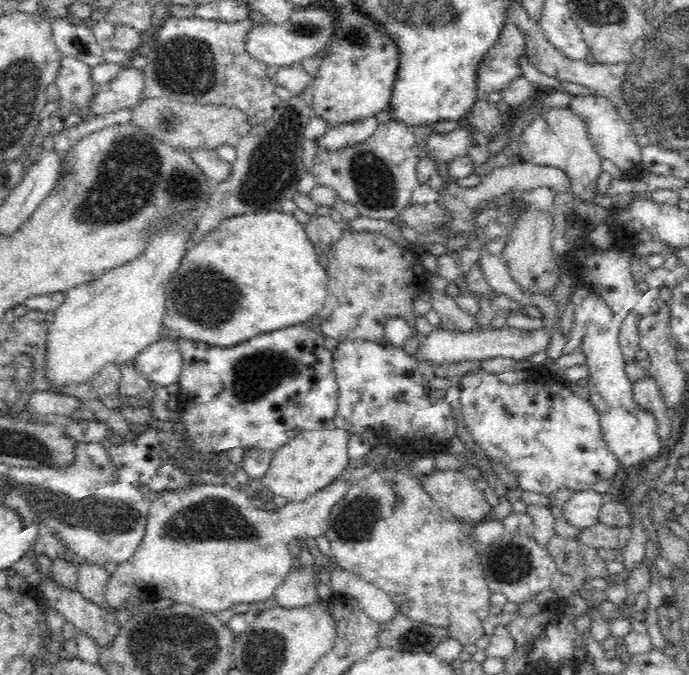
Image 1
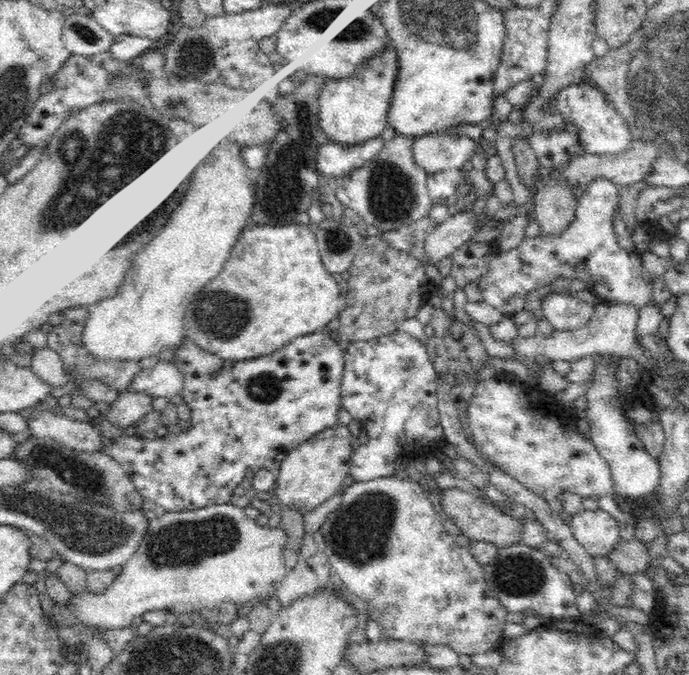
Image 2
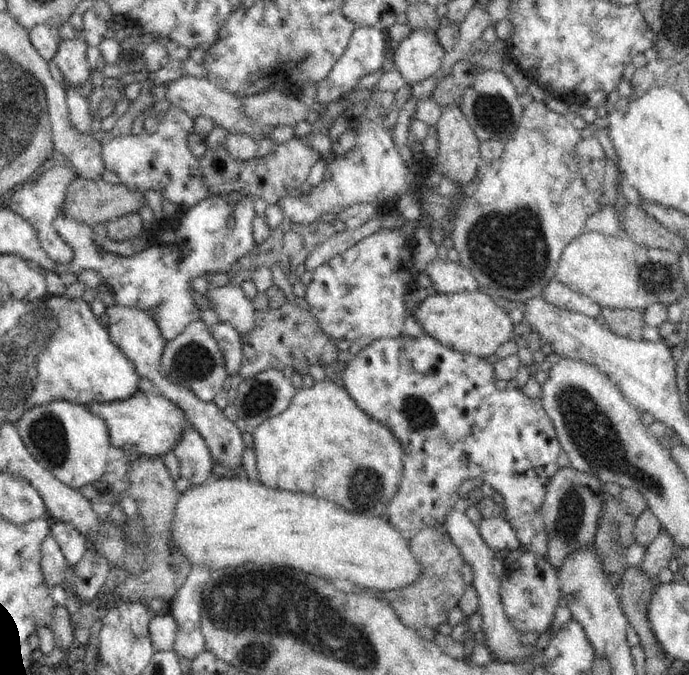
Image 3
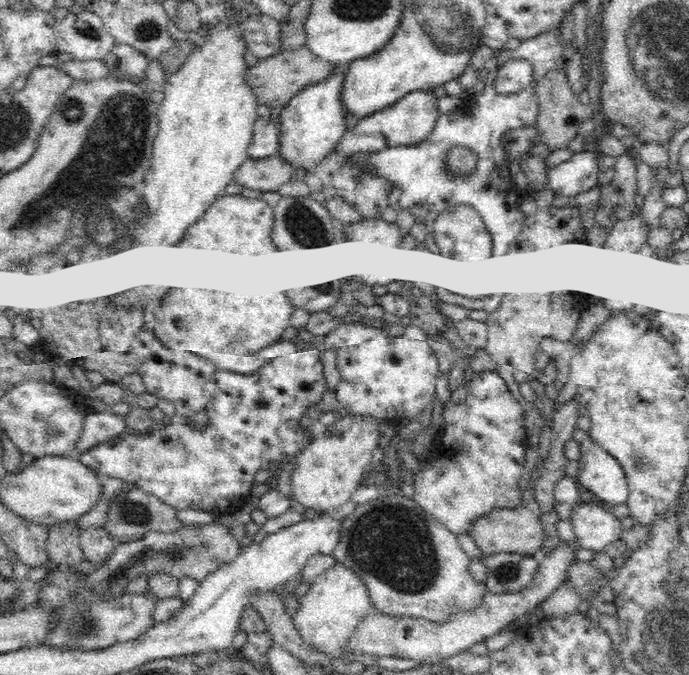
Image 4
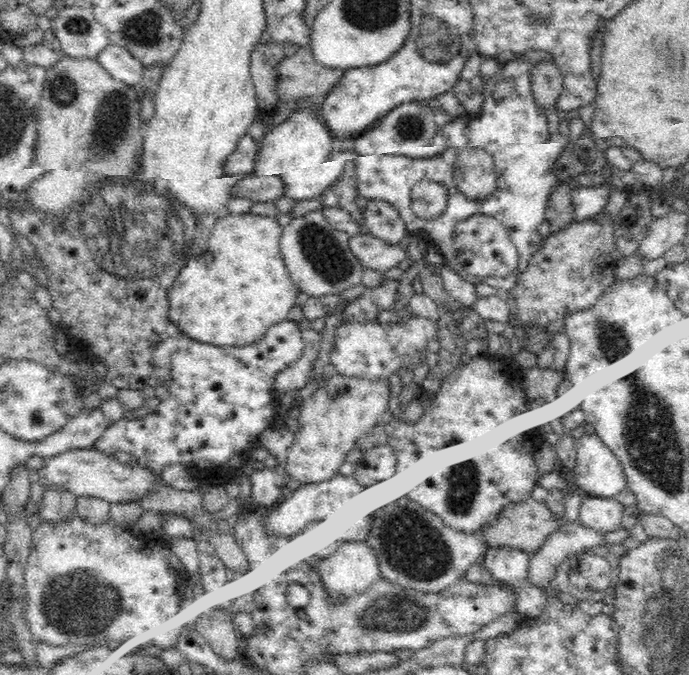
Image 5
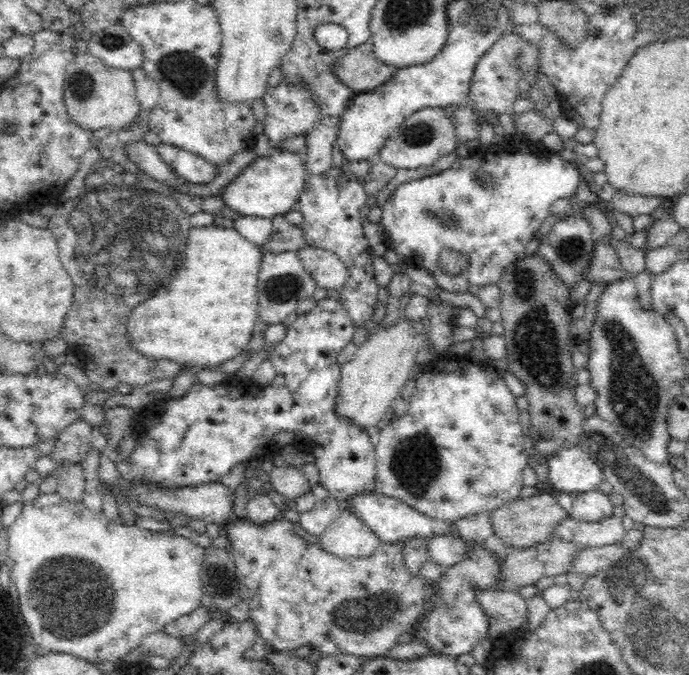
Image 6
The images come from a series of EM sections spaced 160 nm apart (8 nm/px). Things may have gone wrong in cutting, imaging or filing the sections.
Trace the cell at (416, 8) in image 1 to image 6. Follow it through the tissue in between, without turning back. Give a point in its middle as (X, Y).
(476, 22)

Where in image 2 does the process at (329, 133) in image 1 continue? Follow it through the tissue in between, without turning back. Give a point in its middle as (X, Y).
(334, 160)

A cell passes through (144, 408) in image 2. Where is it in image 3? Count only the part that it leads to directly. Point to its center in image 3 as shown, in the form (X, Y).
(496, 532)

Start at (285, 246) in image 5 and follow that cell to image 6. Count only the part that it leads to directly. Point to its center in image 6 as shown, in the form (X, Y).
(283, 283)

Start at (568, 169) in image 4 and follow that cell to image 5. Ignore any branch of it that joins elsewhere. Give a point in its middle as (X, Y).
(588, 202)

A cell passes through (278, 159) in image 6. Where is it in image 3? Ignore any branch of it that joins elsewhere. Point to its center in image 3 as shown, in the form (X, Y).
(147, 424)

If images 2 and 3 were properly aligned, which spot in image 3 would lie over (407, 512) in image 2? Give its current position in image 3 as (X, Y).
(481, 223)

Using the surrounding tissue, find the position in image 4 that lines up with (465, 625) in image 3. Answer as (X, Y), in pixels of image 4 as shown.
(22, 353)

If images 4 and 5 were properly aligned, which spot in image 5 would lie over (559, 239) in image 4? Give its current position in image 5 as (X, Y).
(578, 253)

